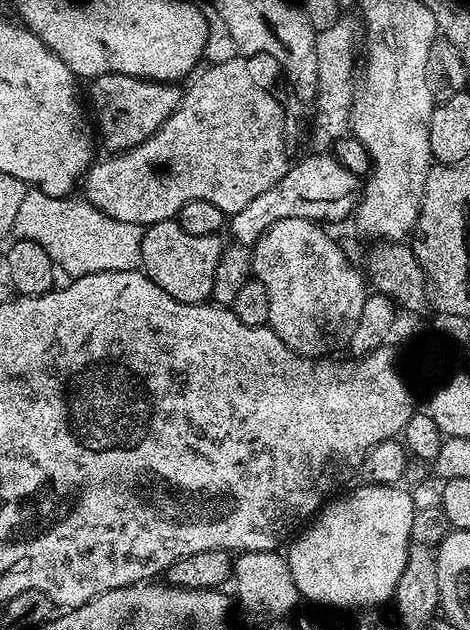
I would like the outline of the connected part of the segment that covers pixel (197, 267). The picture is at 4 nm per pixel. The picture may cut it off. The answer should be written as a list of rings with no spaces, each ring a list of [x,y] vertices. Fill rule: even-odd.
[[[176,218],[149,224],[143,231],[141,262],[144,275],[178,302],[205,303],[212,294],[215,271],[225,250],[225,241],[220,241],[219,235],[186,234]]]

